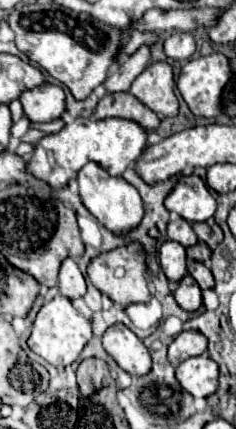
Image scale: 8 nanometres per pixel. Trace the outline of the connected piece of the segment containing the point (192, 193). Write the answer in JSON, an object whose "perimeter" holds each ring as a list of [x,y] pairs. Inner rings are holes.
{"perimeter":[[[180,176],[172,192],[166,196],[164,206],[170,212],[176,212],[188,222],[204,222],[216,212],[216,200],[208,192],[200,176]]]}

